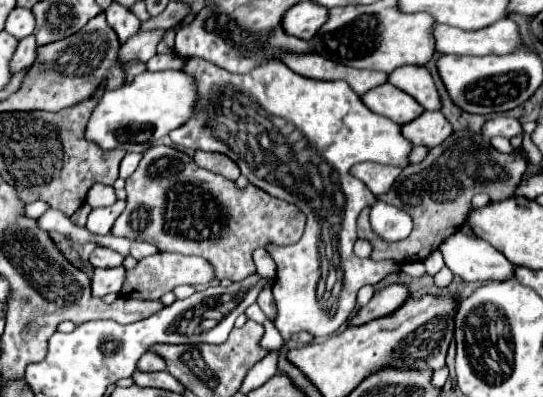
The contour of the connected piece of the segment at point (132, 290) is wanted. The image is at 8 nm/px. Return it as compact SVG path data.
M159 252L143 258L133 270L125 272L125 282L121 288L123 298L139 300L159 300L163 294L171 292L179 284L209 284L213 280L211 264L199 256L183 256L177 252Z

